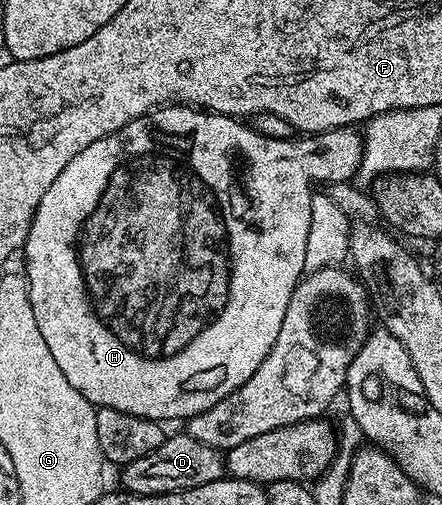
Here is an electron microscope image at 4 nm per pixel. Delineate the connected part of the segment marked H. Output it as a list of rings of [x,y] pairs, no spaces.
[[[185,104],[162,105],[111,136],[103,136],[103,140],[87,144],[87,148],[83,148],[83,152],[79,152],[79,156],[75,156],[63,172],[59,172],[55,184],[43,192],[43,200],[39,200],[23,247],[23,273],[29,281],[29,299],[31,312],[35,312],[35,324],[39,324],[39,332],[43,332],[47,348],[51,348],[51,356],[55,356],[55,364],[59,364],[63,376],[67,376],[71,388],[92,402],[94,407],[110,406],[131,416],[169,424],[172,418],[188,420],[199,412],[209,410],[251,380],[259,364],[267,360],[279,336],[279,328],[283,328],[287,304],[291,304],[291,296],[306,273],[304,256],[307,255],[311,200],[315,193],[314,187],[309,187],[309,178],[352,179],[364,147],[364,137],[352,126],[323,130],[315,140],[305,136],[296,140],[269,139],[257,134],[252,125],[230,115],[214,114]]]

